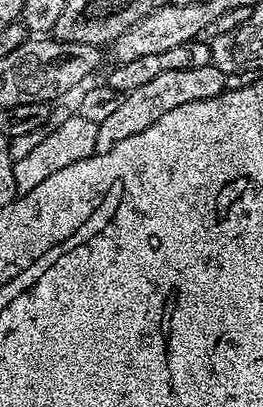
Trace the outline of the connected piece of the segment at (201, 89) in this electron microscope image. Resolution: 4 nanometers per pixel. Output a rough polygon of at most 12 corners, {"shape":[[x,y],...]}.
{"shape":[[218,66],[166,70],[97,126],[106,154],[162,114],[226,90]]}

